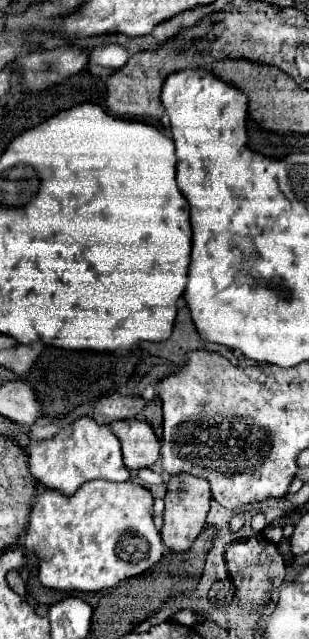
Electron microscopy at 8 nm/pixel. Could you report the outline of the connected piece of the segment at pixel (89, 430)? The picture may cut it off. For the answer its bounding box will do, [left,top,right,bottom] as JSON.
[29,417,131,495]

